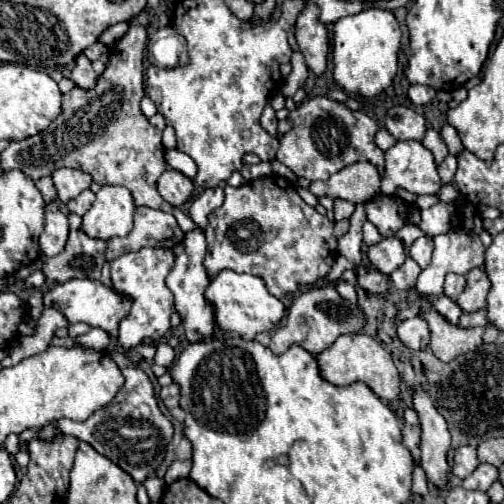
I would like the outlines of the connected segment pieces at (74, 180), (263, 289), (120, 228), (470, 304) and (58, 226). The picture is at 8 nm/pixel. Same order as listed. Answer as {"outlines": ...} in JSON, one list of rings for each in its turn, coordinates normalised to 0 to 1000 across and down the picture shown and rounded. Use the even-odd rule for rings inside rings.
{"outlines":[[[[117,333],[101,349],[113,369],[113,385],[117,385],[121,401],[137,401],[141,393],[157,389],[185,361],[177,345],[169,345],[161,337],[145,337],[145,333]]],[[[442,536],[431,544],[427,556],[419,556],[407,583],[411,583],[411,595],[427,607],[431,647],[442,655],[466,659],[486,675],[502,675],[514,659],[542,655],[565,627],[565,603],[550,587],[534,583],[526,556],[518,548]]],[[[204,369],[192,397],[165,429],[161,456],[196,476],[252,468],[264,456],[264,389],[248,369]]],[[[938,532],[927,544],[927,567],[923,567],[919,583],[907,591],[915,615],[942,619],[950,611],[962,611],[970,575],[974,575],[974,556],[970,556],[966,540],[958,532]]],[[[93,421],[89,425],[89,456],[77,472],[81,504],[109,508],[125,496],[137,464],[137,440],[125,421]]]]}

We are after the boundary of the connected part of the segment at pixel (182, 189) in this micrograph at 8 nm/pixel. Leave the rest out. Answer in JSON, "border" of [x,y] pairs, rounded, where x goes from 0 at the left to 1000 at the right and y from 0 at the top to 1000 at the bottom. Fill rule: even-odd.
{"border":[[[327,337],[312,361],[315,385],[323,389],[327,401],[343,405],[343,409],[359,409],[367,405],[375,393],[383,393],[383,361],[379,353],[371,353],[367,345],[351,341],[351,337]]]}

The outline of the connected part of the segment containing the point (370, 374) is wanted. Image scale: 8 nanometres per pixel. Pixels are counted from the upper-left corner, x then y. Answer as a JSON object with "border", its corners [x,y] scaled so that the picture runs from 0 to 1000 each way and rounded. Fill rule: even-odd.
{"border":[[[700,659],[700,663],[673,667],[653,690],[633,698],[625,714],[629,714],[637,746],[665,766],[692,766],[700,758],[724,758],[764,798],[784,794],[792,786],[796,746],[772,698],[764,698],[764,690],[748,675],[728,667],[724,659]]]}

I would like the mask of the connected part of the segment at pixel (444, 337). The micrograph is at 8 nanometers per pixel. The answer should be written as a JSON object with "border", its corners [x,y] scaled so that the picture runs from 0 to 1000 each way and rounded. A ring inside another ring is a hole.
{"border":[[[831,615],[827,627],[835,627],[855,655],[855,694],[859,702],[879,714],[895,718],[895,710],[923,702],[927,694],[942,694],[958,679],[958,659],[962,651],[942,647],[942,651],[911,651],[895,639],[887,639],[867,615]]]}

